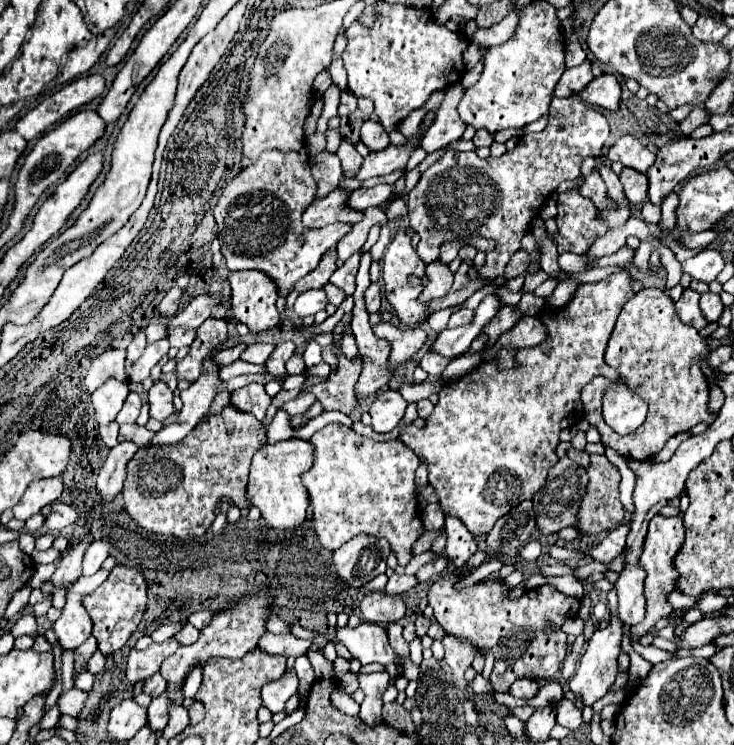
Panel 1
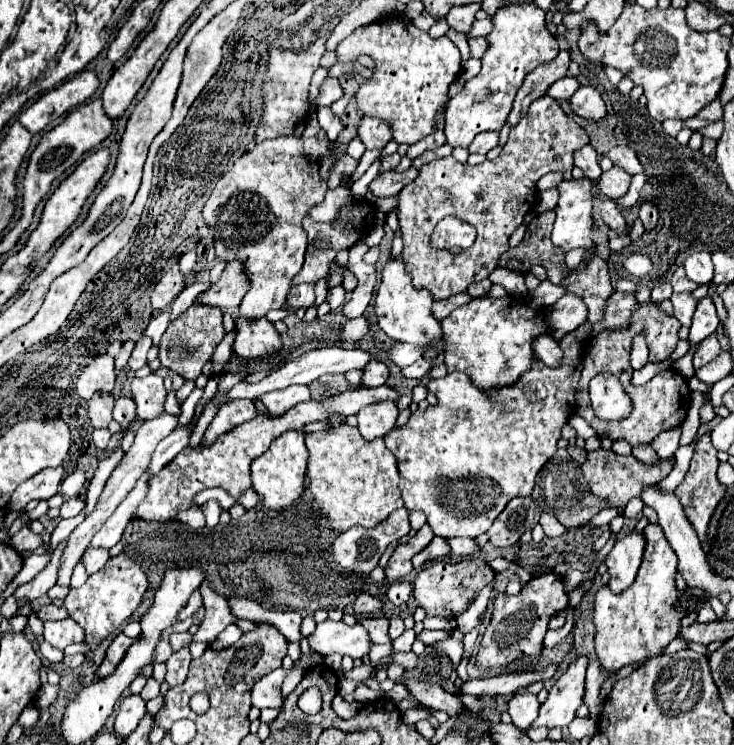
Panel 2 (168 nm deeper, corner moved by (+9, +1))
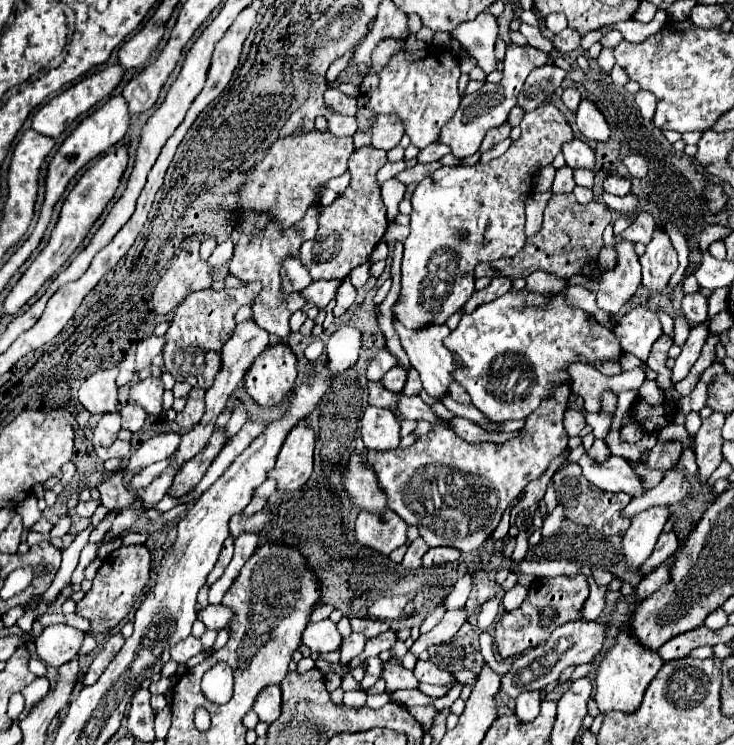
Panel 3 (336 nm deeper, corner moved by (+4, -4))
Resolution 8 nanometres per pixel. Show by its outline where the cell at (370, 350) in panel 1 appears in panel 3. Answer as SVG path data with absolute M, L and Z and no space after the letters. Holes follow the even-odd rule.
M393 367L387 375L383 375L381 385L393 393L399 393L405 385L405 379L407 379L407 371L403 367Z

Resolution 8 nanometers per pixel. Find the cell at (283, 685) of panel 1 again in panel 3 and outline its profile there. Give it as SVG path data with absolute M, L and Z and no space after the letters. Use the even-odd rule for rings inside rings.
M269 685L265 687L253 705L253 711L259 715L261 721L273 723L281 715L281 687L279 685Z

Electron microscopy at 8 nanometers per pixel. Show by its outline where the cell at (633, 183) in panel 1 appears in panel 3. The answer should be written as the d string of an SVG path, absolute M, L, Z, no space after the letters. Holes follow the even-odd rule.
M609 175L603 181L603 189L605 189L605 193L623 197L623 195L627 195L631 191L631 181L625 179L625 177L619 177L619 175Z

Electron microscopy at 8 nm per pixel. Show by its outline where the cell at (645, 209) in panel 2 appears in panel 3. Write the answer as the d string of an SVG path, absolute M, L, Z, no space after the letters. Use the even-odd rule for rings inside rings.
M661 229L653 231L651 243L645 253L639 257L643 265L643 285L651 291L663 291L677 271L677 251L669 239L669 235Z

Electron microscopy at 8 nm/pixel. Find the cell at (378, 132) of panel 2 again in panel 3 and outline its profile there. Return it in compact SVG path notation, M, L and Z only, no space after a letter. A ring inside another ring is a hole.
M377 115L371 125L371 137L373 137L371 145L375 149L389 151L389 149L397 147L403 137L401 119L395 115Z

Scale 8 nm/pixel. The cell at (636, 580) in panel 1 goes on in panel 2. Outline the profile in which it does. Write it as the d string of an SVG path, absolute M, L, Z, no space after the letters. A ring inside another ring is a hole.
M630 530L624 538L620 538L614 544L612 552L606 556L606 566L608 566L608 572L612 576L608 586L612 592L618 594L634 582L636 572L638 572L640 562L642 562L644 546L646 546L644 534L636 532L636 530Z

